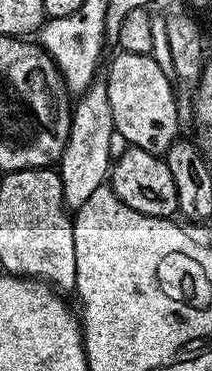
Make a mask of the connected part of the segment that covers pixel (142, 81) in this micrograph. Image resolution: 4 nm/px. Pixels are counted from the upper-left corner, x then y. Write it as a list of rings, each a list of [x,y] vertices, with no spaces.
[[[116,53],[116,58],[112,60],[111,67],[105,70],[107,80],[107,91],[109,92],[109,108],[113,108],[113,124],[116,135],[120,139],[127,141],[128,147],[136,146],[150,154],[160,156],[166,155],[179,134],[179,106],[175,103],[175,90],[172,79],[157,68],[157,60],[153,60],[150,54],[124,54]]]

